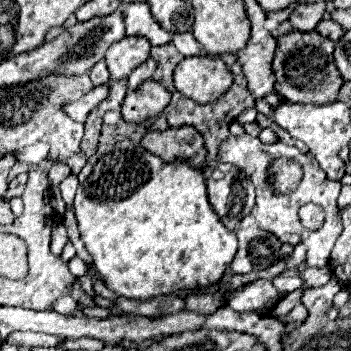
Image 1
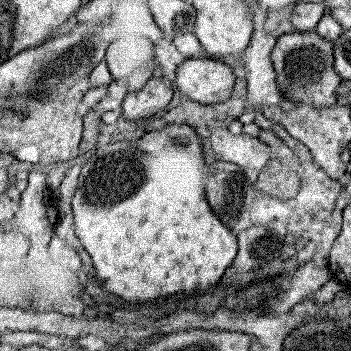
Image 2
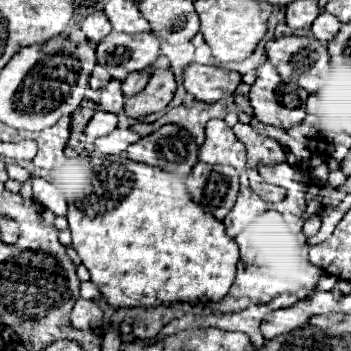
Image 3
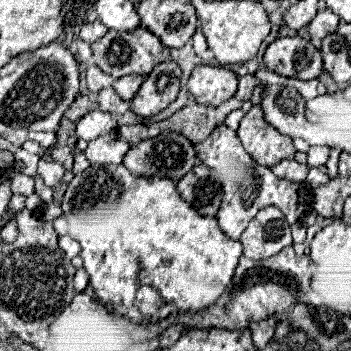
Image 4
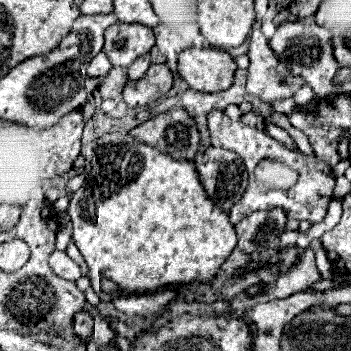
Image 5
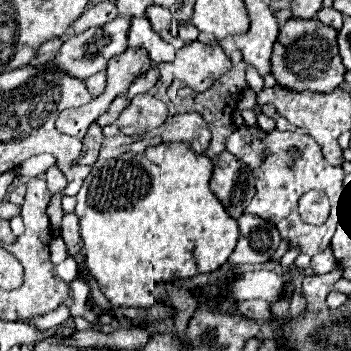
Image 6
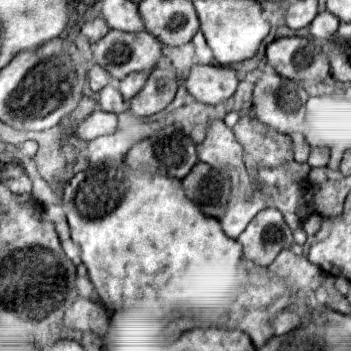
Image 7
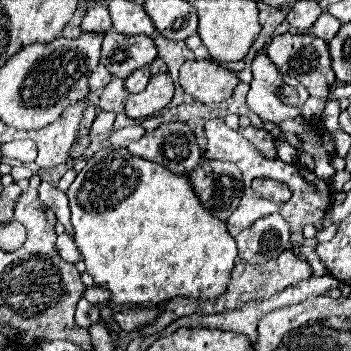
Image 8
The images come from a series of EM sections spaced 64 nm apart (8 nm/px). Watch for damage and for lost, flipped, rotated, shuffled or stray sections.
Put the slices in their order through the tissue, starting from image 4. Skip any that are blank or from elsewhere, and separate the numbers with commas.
4, 7, 3, 8, 5, 2, 1, 6

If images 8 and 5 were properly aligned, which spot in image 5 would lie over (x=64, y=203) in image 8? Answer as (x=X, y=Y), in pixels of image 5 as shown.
(x=64, y=215)

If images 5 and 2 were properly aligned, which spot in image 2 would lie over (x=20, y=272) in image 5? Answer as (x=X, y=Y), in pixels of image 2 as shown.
(x=20, y=260)

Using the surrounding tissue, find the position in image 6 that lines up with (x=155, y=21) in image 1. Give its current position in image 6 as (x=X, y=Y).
(x=154, y=34)

